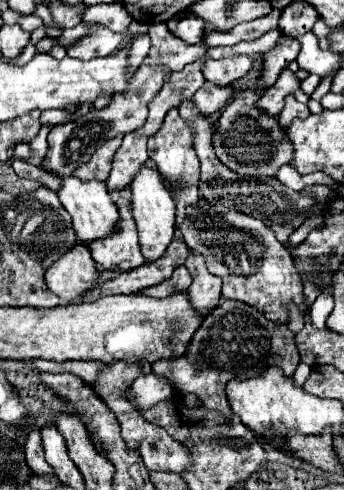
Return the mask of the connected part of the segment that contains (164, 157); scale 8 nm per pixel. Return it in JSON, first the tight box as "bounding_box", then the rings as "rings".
{"bounding_box":[148,108,200,228],"rings":[[[176,108],[166,114],[162,128],[148,140],[148,156],[150,156],[150,160],[156,162],[160,176],[168,182],[176,182],[176,186],[172,188],[172,196],[176,200],[176,228],[186,218],[186,214],[184,214],[186,206],[194,206],[198,202],[196,186],[198,186],[198,178],[200,178],[200,160],[196,158],[196,152],[192,150],[188,140],[192,140],[192,130],[178,116]]]}

